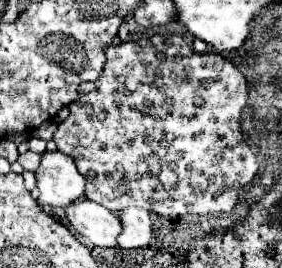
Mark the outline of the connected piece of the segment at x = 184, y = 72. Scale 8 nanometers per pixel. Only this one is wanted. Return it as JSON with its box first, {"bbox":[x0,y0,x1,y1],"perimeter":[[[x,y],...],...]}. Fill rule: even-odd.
{"bbox":[53,34,259,220],"perimeter":[[[155,34],[151,38],[143,38],[137,42],[113,44],[113,46],[109,46],[109,50],[105,50],[105,56],[107,56],[107,62],[105,62],[101,76],[95,82],[81,82],[79,100],[75,100],[67,106],[69,116],[65,122],[59,124],[55,138],[53,138],[57,144],[57,150],[73,156],[79,172],[85,176],[85,180],[87,180],[85,196],[91,202],[97,202],[105,208],[137,206],[137,208],[145,208],[149,212],[157,212],[161,216],[203,216],[205,220],[209,220],[215,212],[217,214],[229,214],[229,210],[233,210],[233,206],[237,206],[237,202],[241,202],[243,190],[249,186],[251,178],[257,174],[257,168],[259,168],[255,152],[249,148],[249,144],[241,136],[241,112],[245,108],[247,92],[249,92],[245,76],[229,60],[225,60],[217,52],[197,54],[195,50],[191,50],[187,46],[187,42],[181,36],[159,36],[159,34]]]}

